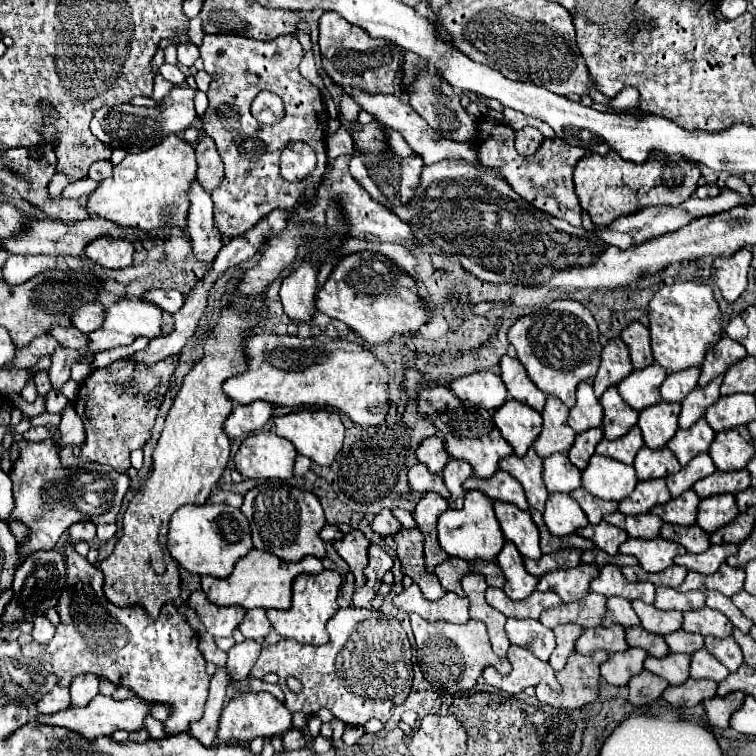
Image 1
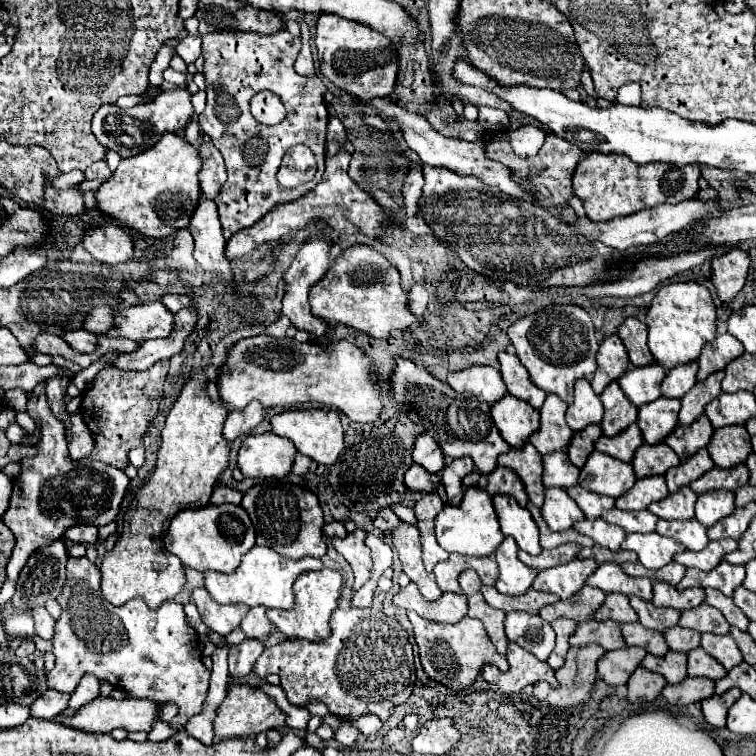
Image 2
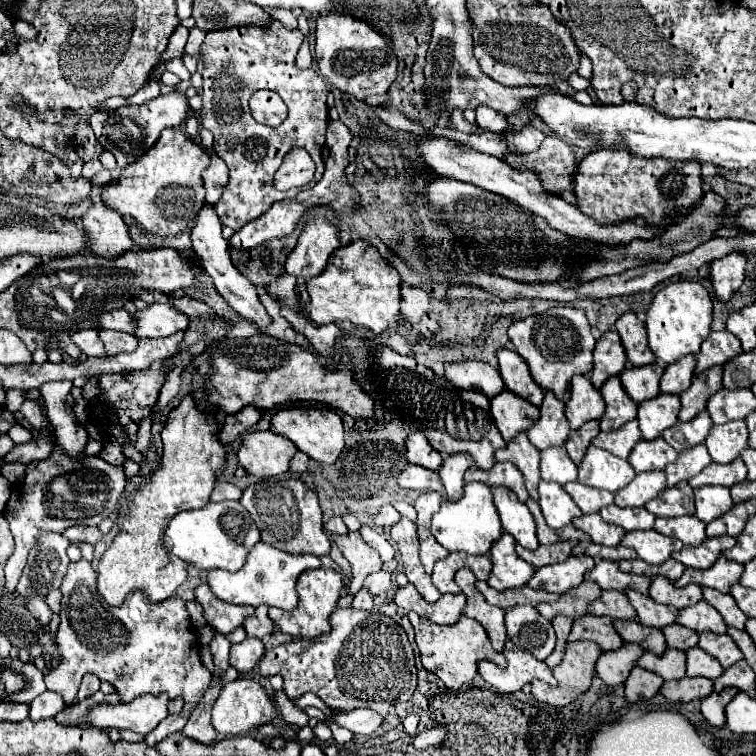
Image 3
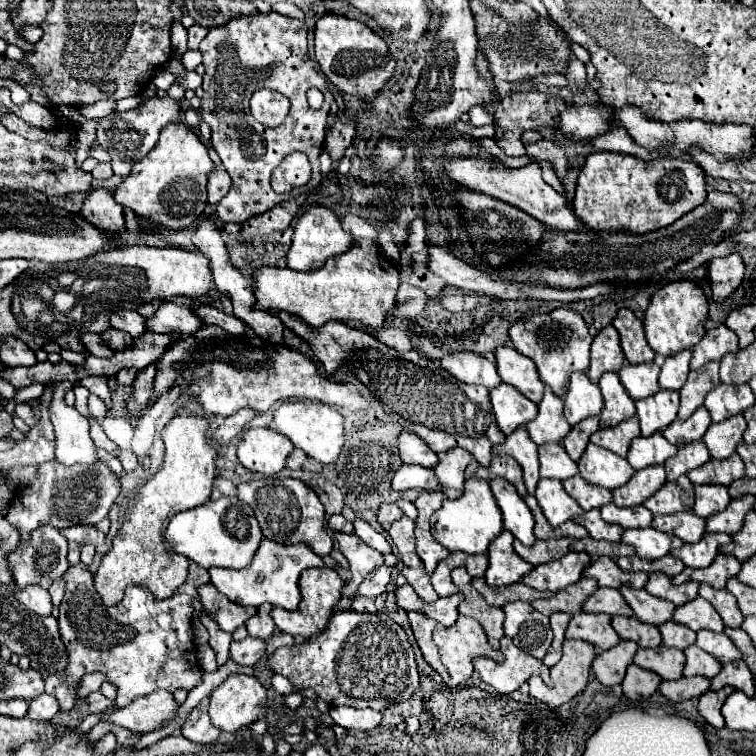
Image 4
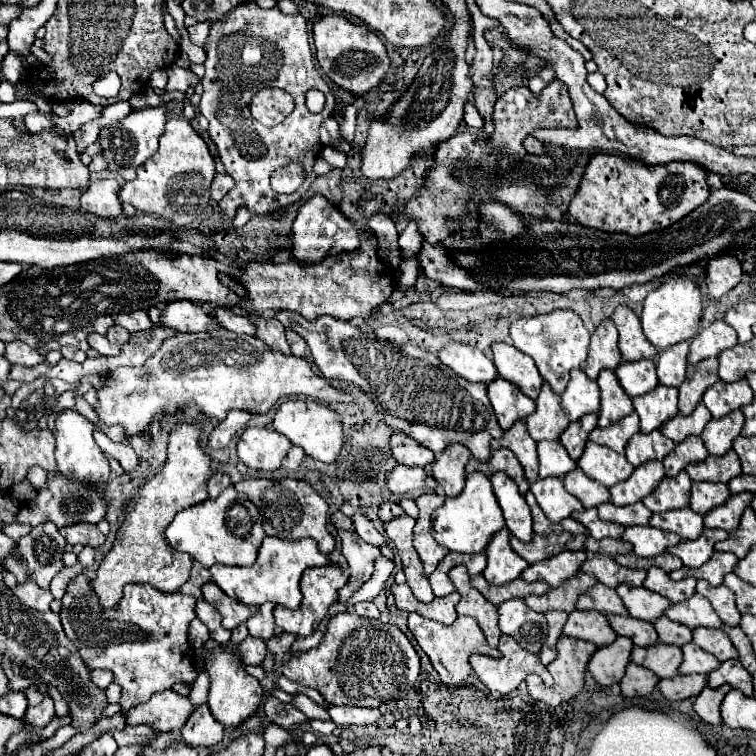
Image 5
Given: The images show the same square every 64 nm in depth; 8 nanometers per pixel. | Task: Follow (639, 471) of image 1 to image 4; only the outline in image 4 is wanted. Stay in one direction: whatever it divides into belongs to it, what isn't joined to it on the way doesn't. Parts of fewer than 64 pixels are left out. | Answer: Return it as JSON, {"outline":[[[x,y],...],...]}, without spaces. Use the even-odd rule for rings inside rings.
{"outline":[[[658,432],[648,438],[644,438],[644,436],[636,438],[632,442],[626,458],[634,470],[642,470],[648,466],[664,466],[664,462],[668,458],[672,458],[676,454],[676,450],[678,448],[670,446],[670,442],[666,442],[666,438]]]}

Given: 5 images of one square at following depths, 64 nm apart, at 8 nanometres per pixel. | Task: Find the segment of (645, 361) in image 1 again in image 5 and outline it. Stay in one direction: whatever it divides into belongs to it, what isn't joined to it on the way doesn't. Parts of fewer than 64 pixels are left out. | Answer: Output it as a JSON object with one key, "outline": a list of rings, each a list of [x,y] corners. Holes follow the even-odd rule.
{"outline":[[[618,306],[612,314],[612,320],[620,332],[620,352],[626,362],[636,362],[636,360],[652,360],[658,350],[646,340],[640,318],[628,308],[628,306]]]}

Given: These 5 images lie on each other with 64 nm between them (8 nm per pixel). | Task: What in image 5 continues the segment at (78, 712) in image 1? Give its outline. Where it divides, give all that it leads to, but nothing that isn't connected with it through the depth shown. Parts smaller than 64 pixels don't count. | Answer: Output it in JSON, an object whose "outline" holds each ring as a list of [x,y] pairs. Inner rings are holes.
{"outline":[[[164,690],[154,694],[148,702],[124,712],[124,718],[128,726],[148,724],[158,732],[172,732],[180,730],[192,712],[194,706],[188,698],[178,696],[174,690]]]}

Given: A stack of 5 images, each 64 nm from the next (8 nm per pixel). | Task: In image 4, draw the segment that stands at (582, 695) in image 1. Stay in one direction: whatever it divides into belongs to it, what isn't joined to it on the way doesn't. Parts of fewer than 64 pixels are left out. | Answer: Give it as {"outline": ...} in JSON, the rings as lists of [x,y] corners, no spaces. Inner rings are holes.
{"outline":[[[566,640],[562,660],[550,668],[554,686],[548,688],[542,678],[534,676],[528,680],[530,696],[556,708],[570,702],[588,684],[590,666],[596,658],[596,648],[584,640]]]}

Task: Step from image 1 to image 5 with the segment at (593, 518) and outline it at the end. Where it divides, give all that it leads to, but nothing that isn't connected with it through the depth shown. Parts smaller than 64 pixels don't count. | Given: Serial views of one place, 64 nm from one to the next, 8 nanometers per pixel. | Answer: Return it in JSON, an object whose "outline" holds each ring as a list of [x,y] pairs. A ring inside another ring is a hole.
{"outline":[[[574,470],[574,474],[568,474],[566,478],[562,478],[564,488],[576,496],[584,508],[594,508],[598,504],[604,504],[610,500],[610,492],[606,486],[598,486],[598,482],[590,482],[590,478],[586,478],[586,474],[582,474],[582,470]]]}

